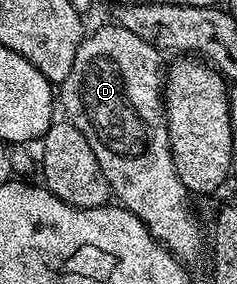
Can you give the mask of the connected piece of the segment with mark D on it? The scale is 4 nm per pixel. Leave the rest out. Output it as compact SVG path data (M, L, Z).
M109 23L92 34L90 32L78 47L68 76L59 85L59 103L68 122L85 133L110 192L114 198L115 195L118 198L118 204L145 223L151 235L177 259L189 263L201 247L201 235L194 217L189 215L186 208L189 198L186 187L176 177L172 163L162 106L163 64L159 61L158 53L154 44L116 23Z

